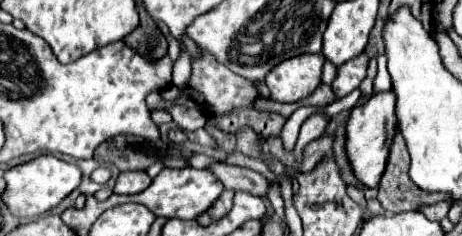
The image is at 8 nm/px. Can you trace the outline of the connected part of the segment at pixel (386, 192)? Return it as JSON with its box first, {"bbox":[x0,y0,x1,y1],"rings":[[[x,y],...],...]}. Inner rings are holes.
{"bbox":[378,133,446,213],"rings":[[[396,133],[396,139],[392,143],[392,151],[388,157],[386,171],[378,185],[378,201],[388,213],[404,213],[404,211],[416,211],[422,205],[434,205],[438,201],[444,201],[446,195],[432,195],[422,193],[408,177],[408,149],[400,135]]]}

